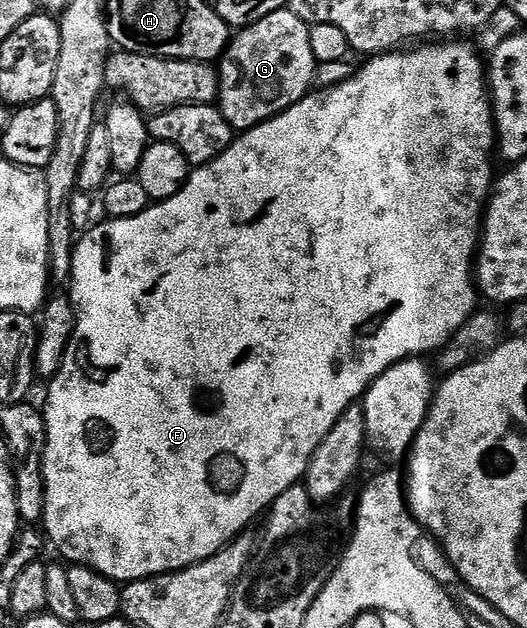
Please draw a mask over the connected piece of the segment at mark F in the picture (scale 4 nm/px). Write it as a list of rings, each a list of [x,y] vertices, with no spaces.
[[[440,42],[440,43],[444,43],[444,44],[428,44],[428,45],[426,45],[426,46],[425,46],[425,48],[412,48],[412,47],[409,47],[409,48],[408,48],[408,49],[407,49],[407,50],[397,50],[397,51],[395,51],[395,52],[385,52],[385,53],[383,53],[383,54],[376,54],[376,55],[373,55],[373,56],[372,56],[372,57],[371,57],[371,59],[369,59],[369,60],[372,60],[372,61],[370,61],[370,62],[369,62],[369,64],[364,64],[364,65],[362,65],[362,66],[361,66],[361,68],[359,68],[359,67],[357,67],[357,68],[356,68],[356,69],[355,69],[355,71],[353,71],[353,73],[352,73],[352,76],[351,76],[351,77],[350,77],[350,78],[349,78],[349,80],[343,80],[343,82],[342,82],[342,83],[340,83],[340,84],[336,84],[336,85],[334,85],[334,87],[333,87],[333,88],[321,88],[321,89],[319,89],[319,90],[313,90],[313,91],[311,91],[311,92],[309,92],[309,93],[308,93],[308,95],[307,95],[307,96],[303,96],[303,97],[302,97],[302,98],[301,98],[301,100],[300,100],[300,101],[299,101],[299,102],[298,102],[298,103],[296,103],[296,104],[295,104],[295,105],[294,105],[294,106],[290,106],[290,107],[289,107],[289,108],[288,108],[288,109],[286,109],[286,110],[285,110],[285,111],[284,111],[284,112],[280,112],[280,113],[279,113],[279,114],[277,114],[277,115],[276,115],[276,116],[271,116],[271,118],[269,118],[269,120],[267,120],[267,121],[266,121],[266,122],[262,122],[262,123],[261,123],[261,124],[259,124],[259,125],[258,125],[258,126],[254,126],[254,127],[253,127],[253,128],[250,128],[250,129],[247,129],[247,130],[244,130],[244,131],[241,131],[241,132],[240,132],[240,133],[239,133],[239,135],[237,135],[237,136],[236,136],[236,137],[235,137],[235,139],[233,139],[233,141],[232,141],[232,145],[230,145],[230,147],[229,147],[229,148],[227,148],[227,150],[226,150],[226,151],[224,151],[224,153],[222,153],[222,154],[221,154],[221,155],[220,155],[220,156],[219,156],[219,157],[218,157],[218,158],[214,158],[214,159],[213,159],[213,160],[212,160],[212,161],[210,161],[210,163],[209,163],[209,164],[202,164],[202,165],[199,165],[199,167],[197,167],[197,168],[196,168],[196,169],[195,169],[195,171],[193,171],[193,172],[192,172],[192,173],[191,173],[191,175],[189,175],[189,178],[188,178],[188,180],[187,180],[187,181],[186,181],[186,183],[185,183],[185,184],[184,184],[184,185],[183,185],[183,186],[182,186],[182,190],[178,190],[178,194],[174,194],[174,195],[173,195],[173,196],[171,196],[171,197],[170,197],[170,198],[169,198],[169,200],[161,200],[161,201],[159,201],[159,202],[156,202],[156,203],[153,203],[153,204],[152,204],[152,205],[151,205],[151,206],[149,206],[149,207],[148,207],[148,209],[147,209],[147,210],[146,210],[146,211],[144,211],[144,212],[143,212],[143,213],[142,213],[142,214],[138,214],[138,215],[137,215],[137,216],[135,216],[135,217],[134,217],[134,218],[122,218],[122,219],[121,219],[121,220],[113,220],[113,219],[111,219],[111,218],[108,218],[108,219],[105,219],[105,221],[106,221],[106,222],[105,222],[105,224],[100,224],[100,225],[98,225],[98,224],[99,224],[99,223],[97,223],[97,224],[96,224],[96,225],[95,225],[95,226],[92,226],[92,227],[90,227],[90,228],[88,228],[88,230],[87,230],[87,231],[85,231],[85,232],[84,232],[84,233],[83,233],[83,235],[81,235],[81,236],[80,236],[80,237],[79,237],[79,240],[78,240],[78,243],[77,243],[77,245],[76,245],[76,252],[75,252],[75,253],[74,253],[74,254],[73,254],[73,255],[72,255],[72,279],[71,279],[71,281],[70,281],[70,289],[71,289],[71,288],[72,288],[72,292],[71,292],[71,291],[70,291],[70,299],[71,299],[71,301],[72,301],[72,305],[73,305],[73,306],[74,306],[74,310],[75,310],[75,311],[76,311],[76,325],[75,325],[75,326],[74,326],[74,334],[73,334],[73,335],[72,335],[72,337],[71,337],[71,338],[70,338],[70,342],[69,342],[69,343],[68,343],[68,349],[67,349],[67,350],[66,350],[66,354],[65,354],[65,355],[64,355],[64,361],[63,361],[63,362],[62,362],[62,366],[61,366],[61,367],[60,367],[60,369],[59,369],[59,370],[57,370],[57,371],[56,371],[56,375],[55,375],[55,376],[53,376],[53,377],[51,377],[51,380],[50,380],[50,383],[49,383],[49,384],[52,384],[52,385],[50,385],[50,386],[49,386],[49,388],[48,388],[48,408],[47,408],[47,407],[45,407],[45,408],[44,408],[44,409],[43,409],[43,413],[44,413],[44,421],[45,421],[45,422],[46,422],[46,426],[47,426],[47,427],[48,427],[48,445],[46,445],[46,446],[45,446],[45,447],[44,447],[44,489],[45,489],[45,490],[46,490],[46,506],[45,506],[45,507],[44,507],[44,518],[43,518],[43,521],[42,521],[42,528],[43,528],[43,531],[44,531],[44,532],[45,532],[45,533],[46,533],[46,536],[47,536],[47,539],[48,539],[48,540],[49,540],[49,541],[50,541],[50,544],[51,544],[51,547],[52,547],[52,544],[53,544],[53,546],[54,546],[54,547],[56,547],[56,548],[57,548],[57,550],[58,550],[58,551],[60,551],[60,552],[61,552],[61,554],[62,554],[62,555],[64,555],[64,556],[65,556],[65,558],[64,558],[64,557],[63,557],[63,559],[64,559],[64,560],[65,560],[65,561],[67,561],[67,563],[68,563],[68,564],[69,564],[69,565],[73,565],[73,564],[81,564],[81,565],[82,565],[82,566],[86,566],[86,567],[87,567],[87,568],[92,568],[92,569],[93,569],[93,570],[94,570],[94,571],[95,571],[95,572],[97,572],[97,573],[98,573],[98,574],[102,574],[102,575],[103,575],[103,576],[105,576],[105,577],[106,577],[106,578],[110,578],[110,579],[111,579],[111,580],[115,580],[115,581],[117,581],[117,582],[127,582],[127,581],[130,581],[130,580],[145,580],[145,578],[146,578],[146,577],[148,577],[148,576],[158,576],[158,575],[161,575],[161,574],[163,574],[163,573],[166,573],[166,572],[170,572],[170,571],[173,571],[173,570],[179,570],[179,569],[181,569],[181,568],[188,568],[188,567],[190,567],[190,566],[191,566],[191,565],[192,565],[192,564],[197,564],[197,563],[198,563],[198,562],[202,562],[202,561],[203,561],[203,560],[205,560],[205,559],[206,559],[206,558],[210,558],[210,557],[211,557],[211,556],[212,556],[212,555],[214,555],[214,554],[215,554],[215,552],[217,552],[217,551],[218,551],[218,550],[222,550],[222,549],[223,549],[223,548],[224,548],[224,545],[225,545],[225,544],[228,544],[228,543],[229,543],[229,542],[231,542],[231,540],[234,540],[234,539],[236,539],[236,537],[237,537],[237,536],[239,536],[239,535],[241,535],[241,533],[243,533],[243,532],[244,532],[244,531],[245,531],[245,529],[247,529],[247,528],[244,528],[244,527],[246,527],[246,526],[247,526],[247,524],[248,524],[248,523],[250,523],[250,522],[251,522],[251,520],[252,520],[252,519],[254,519],[254,518],[255,518],[255,516],[256,516],[256,515],[258,515],[258,514],[259,514],[259,512],[260,512],[260,515],[261,515],[261,514],[264,514],[264,513],[267,513],[267,511],[268,511],[268,509],[269,509],[269,508],[271,508],[271,506],[272,506],[272,504],[273,504],[273,503],[274,503],[274,502],[275,502],[275,501],[276,501],[276,499],[277,499],[277,498],[279,498],[279,497],[280,497],[280,495],[281,495],[281,494],[283,494],[283,492],[284,492],[284,491],[286,491],[286,489],[288,489],[288,488],[295,488],[295,487],[297,487],[297,485],[299,485],[299,484],[300,484],[300,483],[301,483],[301,481],[303,481],[303,480],[304,480],[304,479],[305,479],[305,476],[306,476],[306,473],[307,473],[307,471],[308,471],[308,464],[309,464],[309,463],[310,463],[310,462],[311,462],[311,460],[312,460],[312,455],[313,455],[313,454],[314,454],[314,450],[315,450],[315,449],[316,449],[316,447],[317,447],[317,446],[319,446],[319,444],[320,444],[320,443],[321,443],[321,442],[322,442],[322,441],[324,441],[324,439],[325,439],[325,438],[326,438],[326,434],[330,434],[330,430],[331,430],[331,429],[332,429],[332,427],[333,427],[333,426],[334,426],[334,422],[338,422],[338,418],[342,418],[342,414],[343,414],[343,413],[344,413],[344,411],[345,411],[345,410],[346,410],[346,409],[347,409],[347,408],[348,408],[348,407],[350,407],[350,406],[351,406],[351,405],[352,405],[352,404],[355,404],[355,403],[357,403],[357,401],[359,401],[359,400],[360,400],[360,399],[361,399],[361,397],[363,397],[363,395],[364,395],[364,393],[365,393],[365,392],[367,392],[367,391],[368,391],[368,388],[369,388],[369,386],[371,386],[371,384],[372,384],[372,383],[374,383],[374,382],[375,382],[375,380],[376,380],[376,379],[378,379],[378,377],[380,377],[380,376],[381,376],[381,375],[382,375],[382,373],[384,373],[384,372],[385,372],[385,371],[386,371],[386,370],[390,370],[390,369],[391,369],[391,368],[392,368],[392,367],[394,367],[394,365],[395,365],[395,364],[397,364],[397,363],[398,363],[398,362],[402,362],[402,361],[403,361],[403,360],[407,360],[407,359],[409,359],[409,358],[420,358],[420,357],[423,357],[423,356],[424,356],[424,355],[425,355],[425,354],[424,354],[424,353],[423,353],[423,352],[432,352],[432,351],[433,351],[433,352],[432,352],[432,353],[435,353],[435,352],[436,352],[436,351],[437,351],[437,350],[439,350],[439,349],[441,349],[441,348],[443,348],[443,347],[444,347],[444,345],[445,345],[445,344],[447,344],[447,343],[448,343],[448,341],[449,341],[449,340],[451,340],[451,338],[452,338],[452,336],[453,336],[453,335],[454,335],[454,333],[456,333],[456,331],[457,331],[457,330],[459,330],[459,328],[460,328],[460,327],[462,327],[462,326],[463,326],[463,324],[465,324],[465,322],[467,322],[467,321],[468,321],[468,319],[469,319],[469,318],[471,318],[471,316],[473,316],[473,314],[474,314],[474,313],[475,313],[475,312],[476,312],[476,311],[477,311],[477,308],[478,308],[478,305],[476,305],[476,296],[477,296],[477,300],[478,300],[478,288],[477,288],[477,285],[476,285],[476,284],[475,284],[475,283],[474,283],[474,261],[475,261],[475,259],[476,259],[476,257],[477,257],[477,255],[478,255],[478,245],[479,245],[479,243],[480,243],[480,241],[481,241],[481,239],[482,239],[482,206],[484,206],[484,205],[487,205],[487,203],[488,203],[488,201],[489,201],[489,199],[490,199],[490,193],[491,193],[491,192],[492,192],[492,191],[493,191],[493,188],[494,188],[494,175],[493,175],[493,176],[492,176],[492,156],[493,156],[493,160],[494,160],[494,149],[495,149],[495,148],[496,148],[496,126],[495,126],[495,123],[494,123],[494,117],[493,117],[493,115],[492,115],[492,101],[491,101],[491,99],[490,99],[490,85],[489,85],[489,83],[488,83],[488,81],[487,81],[487,79],[486,79],[486,64],[485,64],[485,61],[483,61],[483,62],[482,62],[482,61],[480,61],[480,60],[479,60],[479,58],[478,58],[478,57],[476,57],[476,52],[475,52],[475,50],[474,50],[474,49],[472,49],[472,48],[471,48],[471,46],[470,46],[470,45],[468,45],[468,44],[452,44],[452,43],[456,43],[456,42]]]

